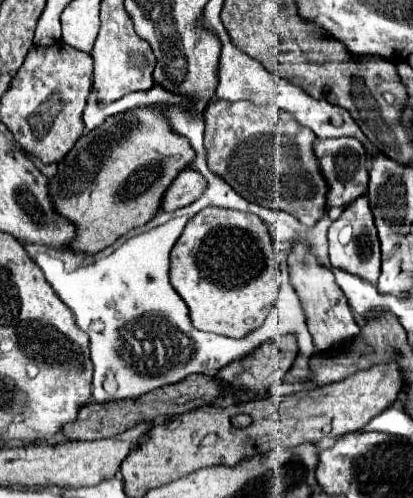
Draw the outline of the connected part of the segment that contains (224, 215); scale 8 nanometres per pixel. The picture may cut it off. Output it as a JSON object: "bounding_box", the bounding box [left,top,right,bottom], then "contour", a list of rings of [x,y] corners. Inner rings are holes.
{"bounding_box":[171,208,281,338],"contour":[[[205,208],[201,214],[191,218],[173,246],[171,252],[171,286],[183,298],[189,308],[191,324],[203,332],[217,332],[223,336],[245,338],[251,330],[259,328],[275,298],[281,284],[281,272],[277,270],[273,238],[265,222],[253,214],[225,210],[225,208]]]}

